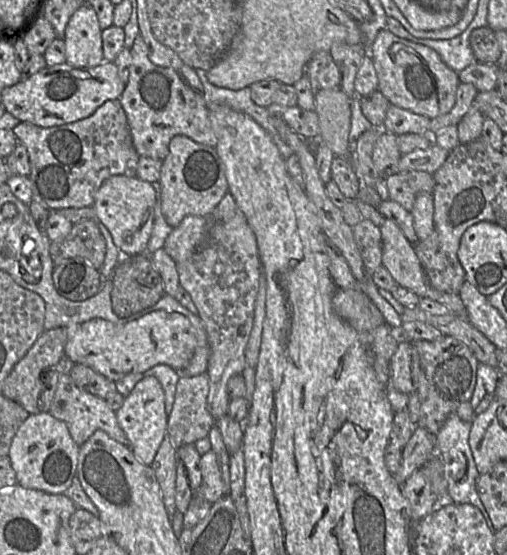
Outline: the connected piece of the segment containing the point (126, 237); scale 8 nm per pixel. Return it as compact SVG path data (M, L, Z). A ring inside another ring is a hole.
M122 175L106 179L95 194L92 208L95 219L110 232L113 242L123 257L145 254L154 223L157 193L153 185L135 177Z

